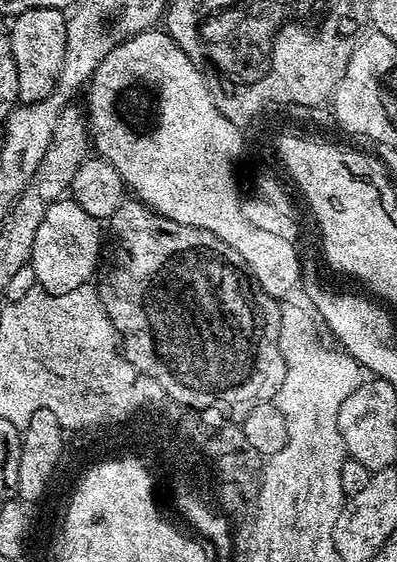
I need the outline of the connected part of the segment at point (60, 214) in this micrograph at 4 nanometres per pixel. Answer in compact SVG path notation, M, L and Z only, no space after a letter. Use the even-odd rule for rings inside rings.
M60 199L48 207L45 219L41 219L37 239L33 239L33 255L29 262L35 272L38 288L45 293L65 295L69 291L77 291L96 276L101 265L101 229L99 233L99 225L100 222L97 218L89 215L89 211L82 209L79 202L74 199Z

